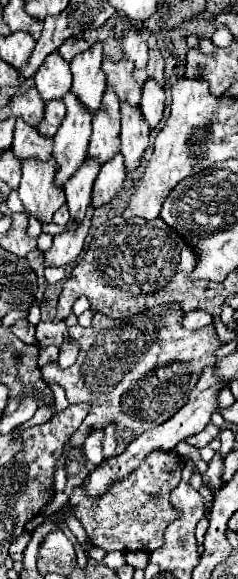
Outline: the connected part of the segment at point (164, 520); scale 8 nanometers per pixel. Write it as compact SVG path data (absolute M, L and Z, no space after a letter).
M150 452L144 462L130 472L124 480L118 480L108 486L108 492L100 496L88 496L82 486L76 486L70 502L74 516L84 526L92 546L98 546L106 552L154 552L164 544L164 532L180 512L170 504L170 492L180 484L182 478L182 460L172 452Z

